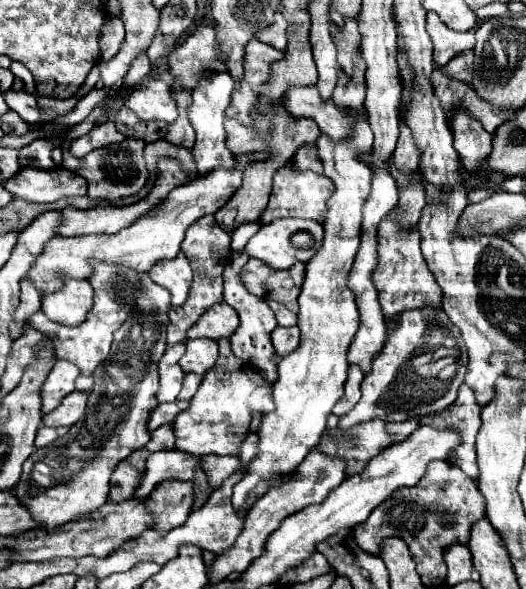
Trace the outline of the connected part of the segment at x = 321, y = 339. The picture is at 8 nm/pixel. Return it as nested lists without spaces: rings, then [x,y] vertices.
[[[355,53],[353,69],[353,77],[339,71],[333,99],[339,103],[339,107],[351,107],[351,111],[359,111],[355,135],[351,135],[347,143],[329,143],[327,135],[317,139],[319,159],[323,159],[325,175],[335,183],[335,193],[327,201],[327,217],[323,221],[325,241],[315,257],[307,263],[307,275],[299,295],[299,347],[279,361],[279,379],[271,385],[275,411],[263,415],[263,425],[257,433],[261,437],[259,453],[245,467],[245,475],[233,491],[235,509],[243,505],[247,493],[257,485],[259,479],[271,479],[287,473],[305,459],[307,451],[319,443],[319,435],[325,431],[327,417],[337,399],[343,395],[349,367],[347,349],[359,327],[359,311],[355,305],[355,295],[347,289],[347,275],[361,241],[361,207],[367,201],[371,189],[371,169],[367,163],[359,163],[355,155],[359,155],[359,151],[371,151],[373,145],[373,131],[369,129],[363,115],[367,65],[359,53]]]

